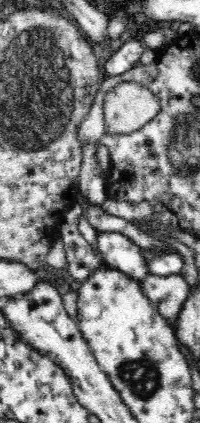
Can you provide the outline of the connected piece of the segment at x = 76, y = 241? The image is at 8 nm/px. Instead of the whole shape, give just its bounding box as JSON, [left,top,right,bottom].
[60,202,101,282]

